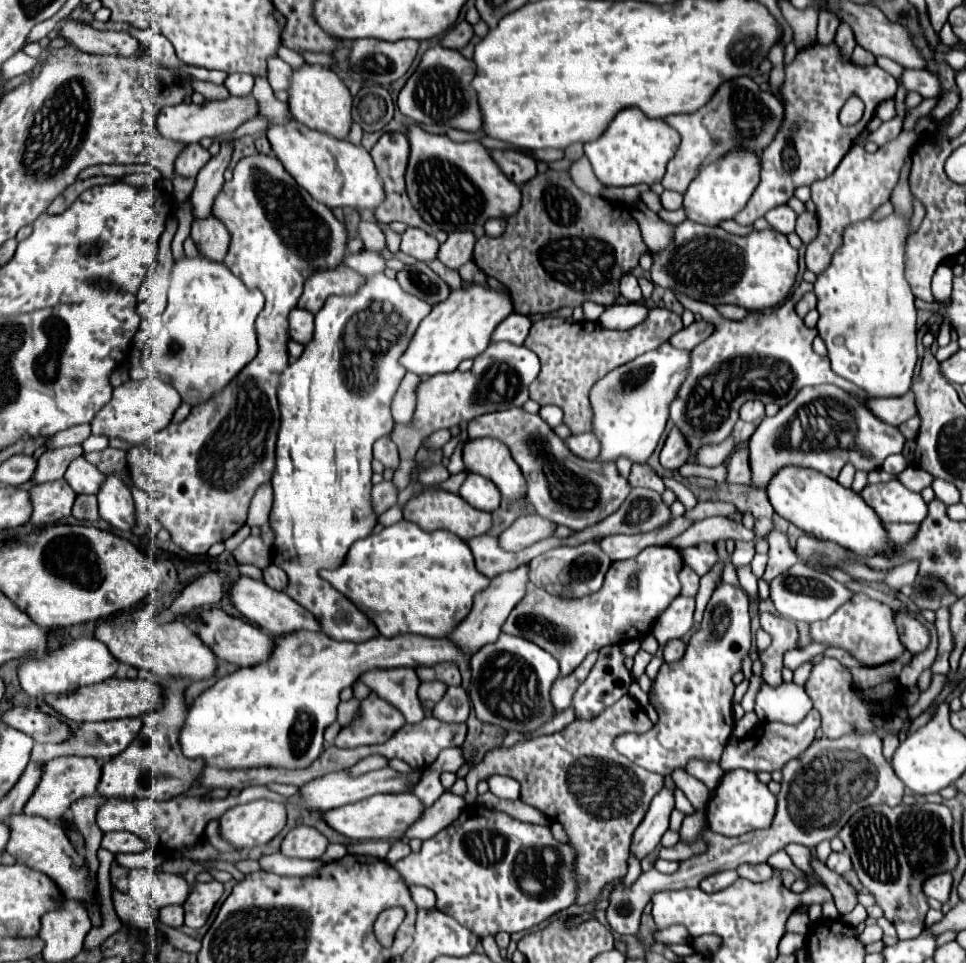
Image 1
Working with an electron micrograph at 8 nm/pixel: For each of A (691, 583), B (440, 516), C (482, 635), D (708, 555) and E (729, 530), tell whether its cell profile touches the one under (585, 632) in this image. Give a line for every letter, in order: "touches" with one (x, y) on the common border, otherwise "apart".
A: touches (680, 586)
B: apart
C: touches (514, 607)
D: touches (681, 557)
E: touches (675, 547)

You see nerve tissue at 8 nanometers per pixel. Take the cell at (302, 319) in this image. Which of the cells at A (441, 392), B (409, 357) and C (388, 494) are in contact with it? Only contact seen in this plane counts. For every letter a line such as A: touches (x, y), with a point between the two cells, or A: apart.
A: apart
B: apart
C: apart

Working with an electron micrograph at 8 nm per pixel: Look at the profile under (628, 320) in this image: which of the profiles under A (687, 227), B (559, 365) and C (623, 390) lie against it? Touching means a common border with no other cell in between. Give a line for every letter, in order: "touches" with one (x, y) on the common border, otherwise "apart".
A: apart
B: touches (623, 328)
C: apart

